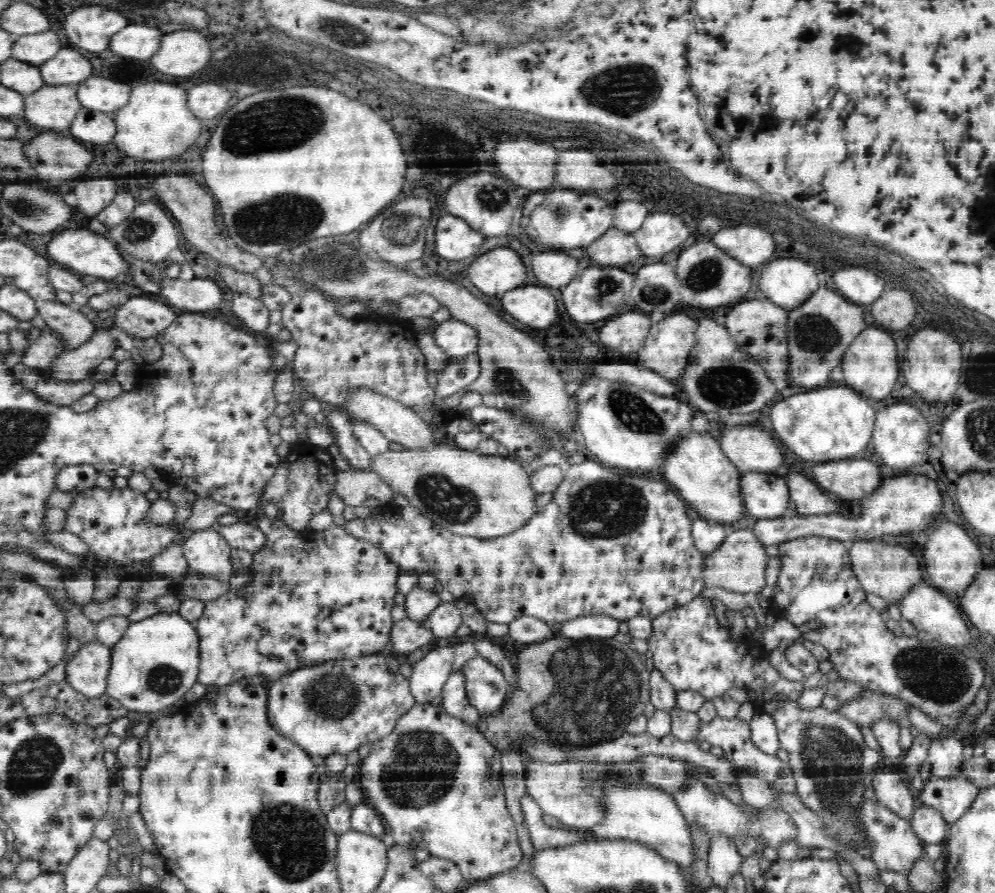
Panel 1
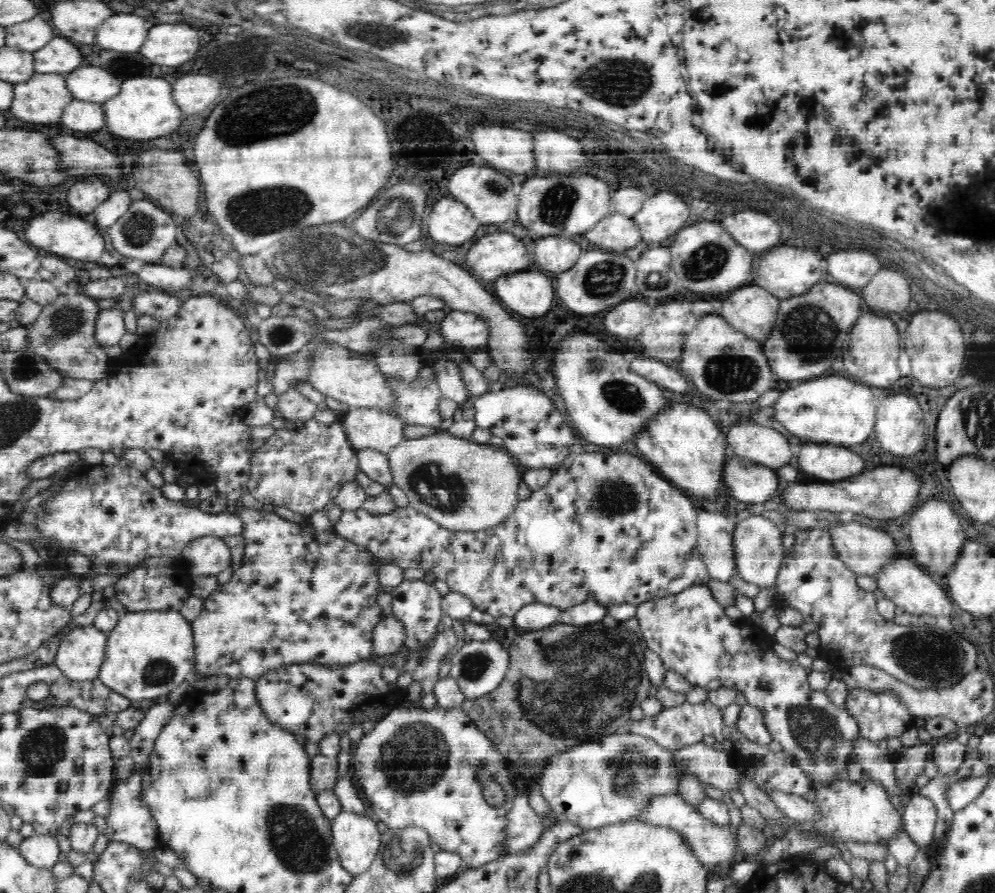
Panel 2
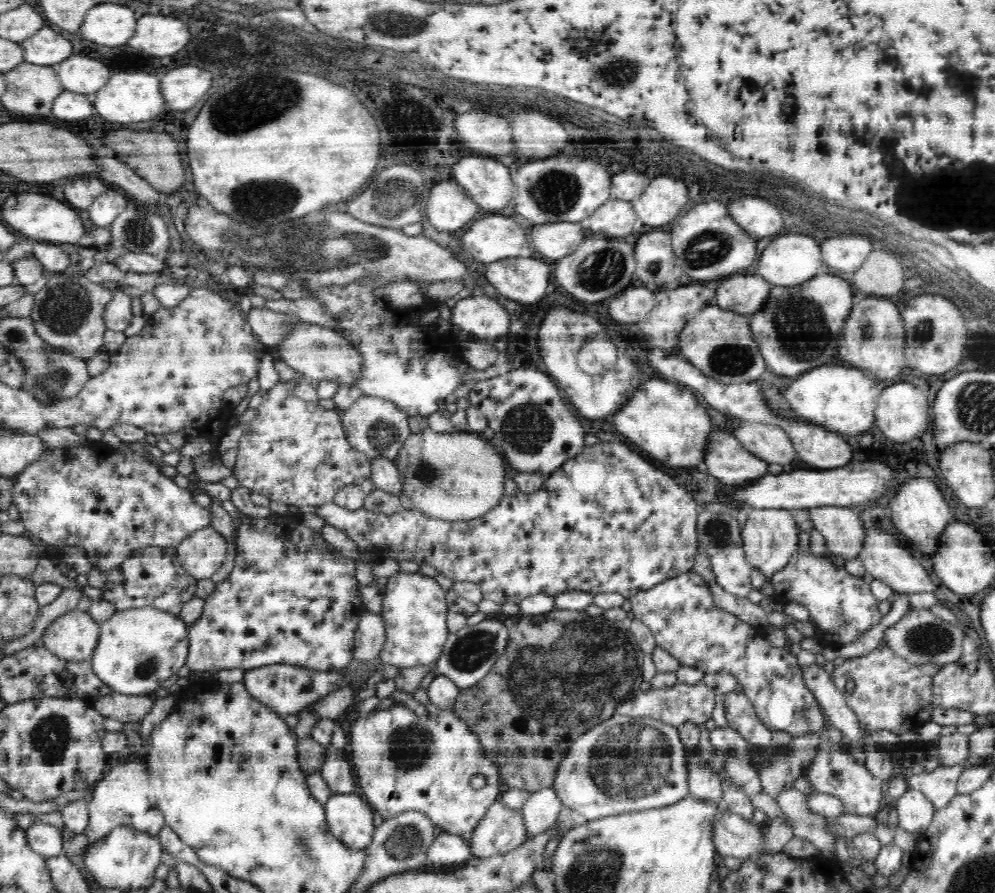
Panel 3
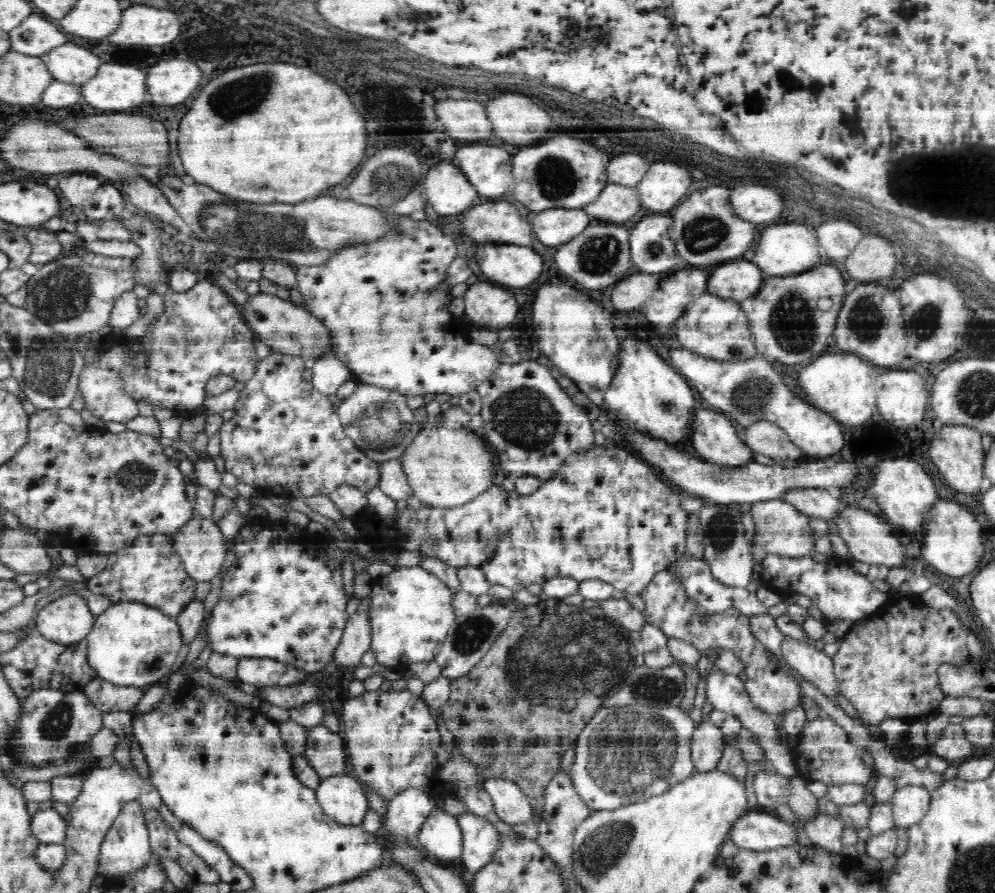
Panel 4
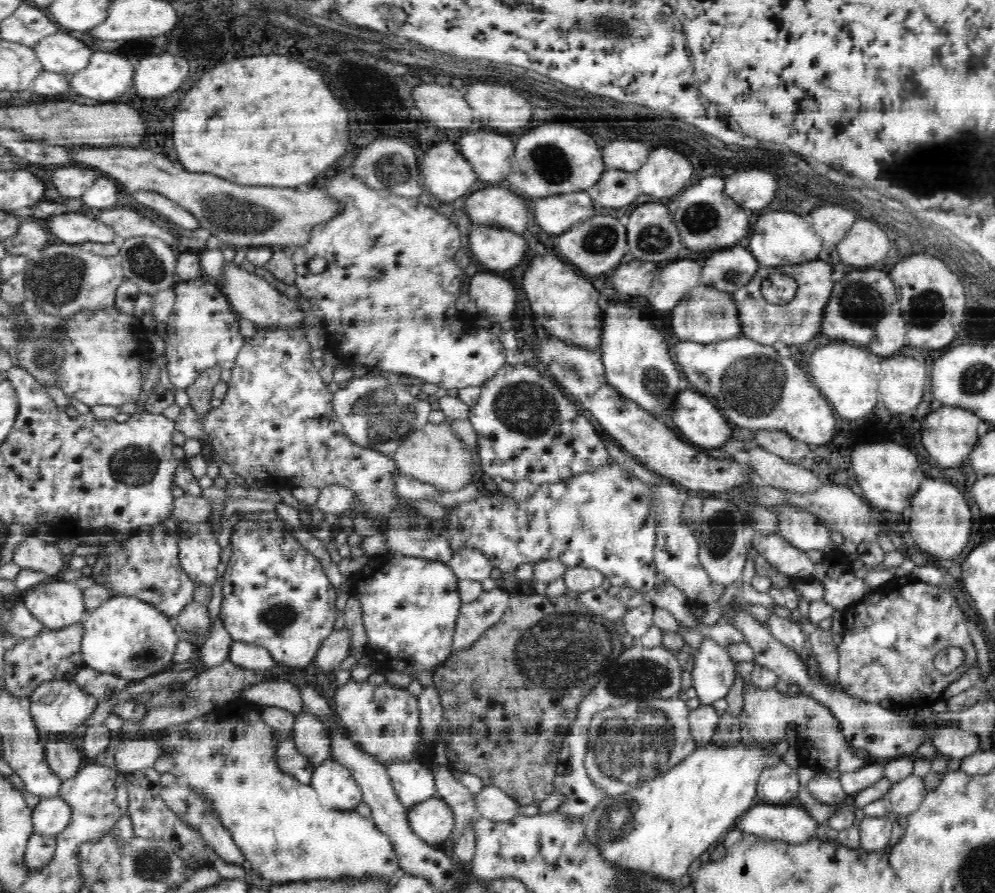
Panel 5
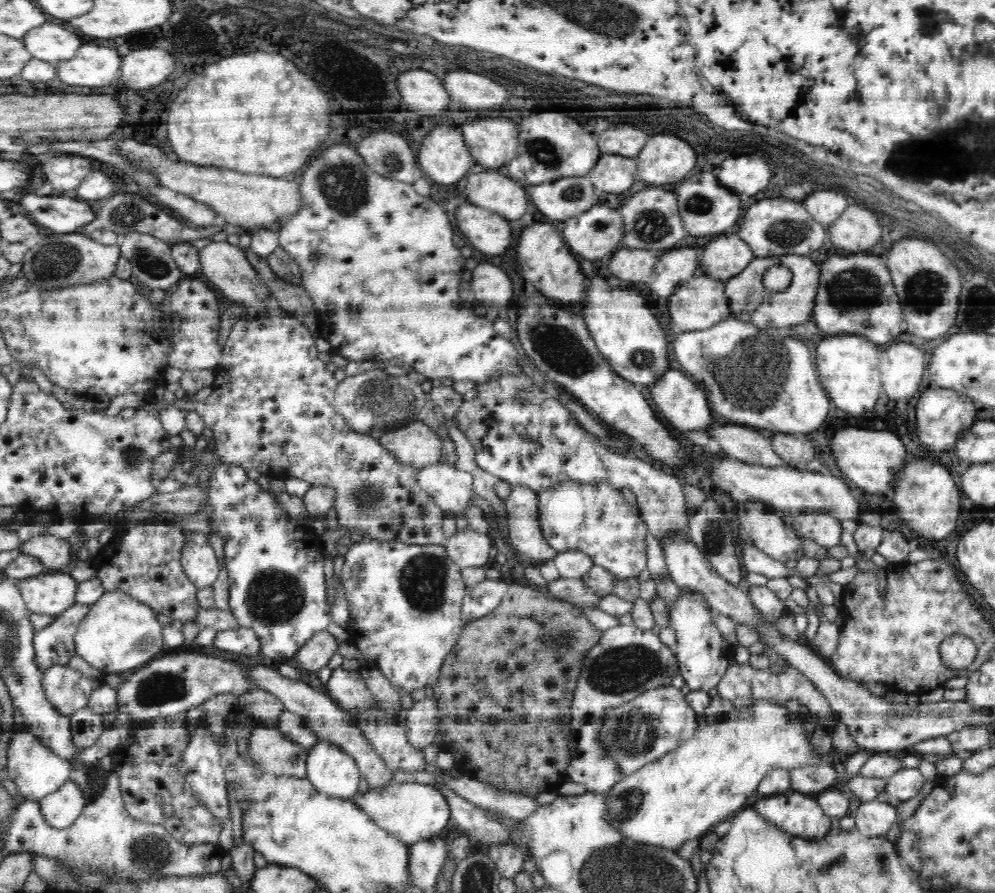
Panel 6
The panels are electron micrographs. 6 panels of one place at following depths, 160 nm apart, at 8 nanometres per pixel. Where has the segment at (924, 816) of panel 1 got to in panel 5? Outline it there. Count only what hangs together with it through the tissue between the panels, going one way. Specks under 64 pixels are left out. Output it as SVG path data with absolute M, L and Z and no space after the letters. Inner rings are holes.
M912 775L891 783L885 796L891 800L893 812L896 812L898 817L907 817L920 806L926 793L922 778Z

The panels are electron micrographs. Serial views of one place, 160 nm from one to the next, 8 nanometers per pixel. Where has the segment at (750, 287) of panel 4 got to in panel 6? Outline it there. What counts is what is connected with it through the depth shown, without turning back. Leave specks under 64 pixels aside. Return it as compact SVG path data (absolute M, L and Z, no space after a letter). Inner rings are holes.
M718 234L700 249L699 273L728 282L754 260L750 246L737 235Z

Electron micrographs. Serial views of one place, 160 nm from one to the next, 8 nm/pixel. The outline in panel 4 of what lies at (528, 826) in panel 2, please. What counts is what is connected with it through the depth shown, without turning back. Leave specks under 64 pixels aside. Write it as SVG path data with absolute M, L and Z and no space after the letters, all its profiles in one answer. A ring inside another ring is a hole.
M469 810L457 818L464 836L463 853L459 859L471 876L492 860L500 844L500 833L485 817Z

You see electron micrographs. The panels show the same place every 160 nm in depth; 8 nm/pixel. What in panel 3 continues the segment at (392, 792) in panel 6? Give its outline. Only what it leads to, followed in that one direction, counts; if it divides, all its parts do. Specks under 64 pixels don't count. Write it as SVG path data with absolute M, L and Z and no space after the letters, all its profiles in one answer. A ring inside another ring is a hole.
M438 834L429 846L427 857L431 864L438 866L454 866L470 859L471 848L464 838L454 834Z

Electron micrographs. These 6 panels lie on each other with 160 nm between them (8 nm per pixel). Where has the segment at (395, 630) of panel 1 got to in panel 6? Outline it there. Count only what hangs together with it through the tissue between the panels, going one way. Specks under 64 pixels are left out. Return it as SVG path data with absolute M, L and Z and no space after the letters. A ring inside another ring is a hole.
M320 630L294 655L295 667L301 671L318 671L328 664L336 651L340 651L336 639L327 630Z

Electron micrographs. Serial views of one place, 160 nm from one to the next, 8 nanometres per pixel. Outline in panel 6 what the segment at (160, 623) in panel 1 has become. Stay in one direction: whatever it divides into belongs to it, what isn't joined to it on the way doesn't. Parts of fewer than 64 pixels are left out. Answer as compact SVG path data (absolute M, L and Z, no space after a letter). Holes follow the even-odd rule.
M122 591L105 592L80 621L75 637L77 654L104 673L138 669L167 650L162 644L162 624L150 606Z

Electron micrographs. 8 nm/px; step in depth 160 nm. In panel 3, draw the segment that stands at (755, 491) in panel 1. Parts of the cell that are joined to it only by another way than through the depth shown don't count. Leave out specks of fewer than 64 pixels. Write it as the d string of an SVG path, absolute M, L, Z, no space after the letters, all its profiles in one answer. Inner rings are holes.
M718 428L711 430L704 462L708 473L730 486L752 485L769 473L766 461L746 450L733 433Z

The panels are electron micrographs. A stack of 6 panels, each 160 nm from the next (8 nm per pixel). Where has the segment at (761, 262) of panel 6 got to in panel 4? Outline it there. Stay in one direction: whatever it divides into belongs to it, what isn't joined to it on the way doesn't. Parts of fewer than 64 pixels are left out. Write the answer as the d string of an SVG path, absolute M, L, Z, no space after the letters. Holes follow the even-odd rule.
M824 263L816 268L808 269L807 272L796 273L795 276L766 276L760 290L752 298L746 298L739 303L748 317L752 338L760 357L766 360L776 360L782 364L800 364L800 362L810 364L816 357L822 355L824 348L828 346L828 336L835 329L844 298L856 284L858 282L844 280L838 268Z

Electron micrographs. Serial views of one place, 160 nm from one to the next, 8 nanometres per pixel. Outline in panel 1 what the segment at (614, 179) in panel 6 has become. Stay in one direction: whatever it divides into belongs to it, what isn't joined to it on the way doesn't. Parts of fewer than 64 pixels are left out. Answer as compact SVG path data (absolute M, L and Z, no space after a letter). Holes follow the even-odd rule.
M614 227L588 246L586 251L587 260L594 260L598 266L624 266L626 262L630 264L642 256L633 234L627 234Z

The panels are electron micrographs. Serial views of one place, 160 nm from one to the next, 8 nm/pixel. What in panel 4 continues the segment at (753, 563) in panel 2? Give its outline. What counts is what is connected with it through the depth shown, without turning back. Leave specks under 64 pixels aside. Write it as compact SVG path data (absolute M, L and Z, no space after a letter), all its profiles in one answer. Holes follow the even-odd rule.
M783 498L774 501L762 501L751 506L749 511L756 525L755 542L758 542L766 554L774 553L781 557L798 558L813 554L814 534L810 528L810 518L802 514Z

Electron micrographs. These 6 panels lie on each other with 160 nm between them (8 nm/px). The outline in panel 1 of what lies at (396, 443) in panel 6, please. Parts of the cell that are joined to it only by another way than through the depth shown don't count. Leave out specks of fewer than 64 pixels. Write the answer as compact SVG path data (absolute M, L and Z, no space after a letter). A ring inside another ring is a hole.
M439 442L428 450L383 452L372 457L372 468L369 472L376 472L385 483L388 483L392 492L404 495L410 505L440 528L463 537L491 539L520 530L538 510L534 503L537 492L531 487L530 473L524 468L525 464L513 456L486 456L477 451L456 447L452 442Z

